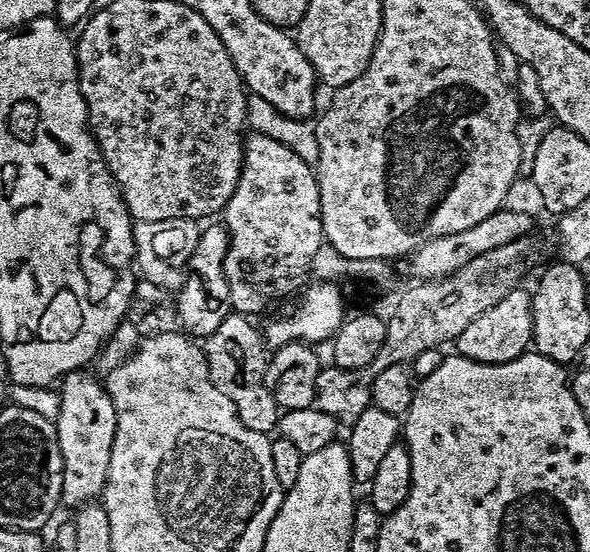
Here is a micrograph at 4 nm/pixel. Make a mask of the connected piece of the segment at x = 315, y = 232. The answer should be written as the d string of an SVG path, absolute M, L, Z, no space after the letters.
M251 132L244 141L240 179L226 204L224 224L230 237L224 271L233 312L262 313L273 301L301 290L311 276L312 255L324 243L318 178L312 165L284 143Z

